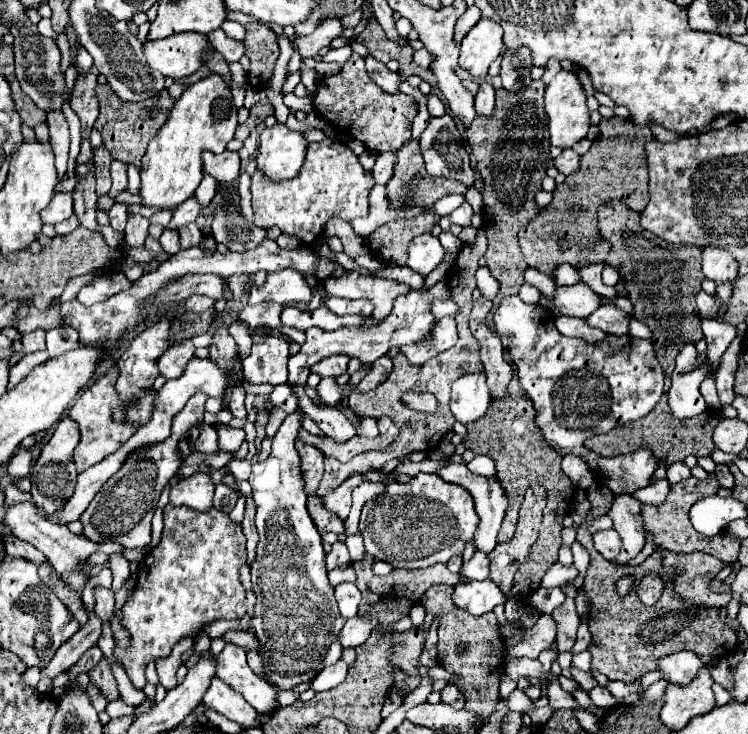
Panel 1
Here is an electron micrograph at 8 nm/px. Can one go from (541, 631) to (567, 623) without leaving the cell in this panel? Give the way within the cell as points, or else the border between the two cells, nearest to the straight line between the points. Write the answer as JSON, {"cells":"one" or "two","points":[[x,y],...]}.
{"cells":"two","points":[[551,615],[552,618],[554,618],[554,620],[556,621],[556,624],[558,625],[558,631],[554,647]]}

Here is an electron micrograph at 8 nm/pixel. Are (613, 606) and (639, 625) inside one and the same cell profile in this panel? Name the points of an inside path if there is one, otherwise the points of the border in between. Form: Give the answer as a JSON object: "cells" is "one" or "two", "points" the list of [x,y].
{"cells":"one","points":[[628,616]]}

